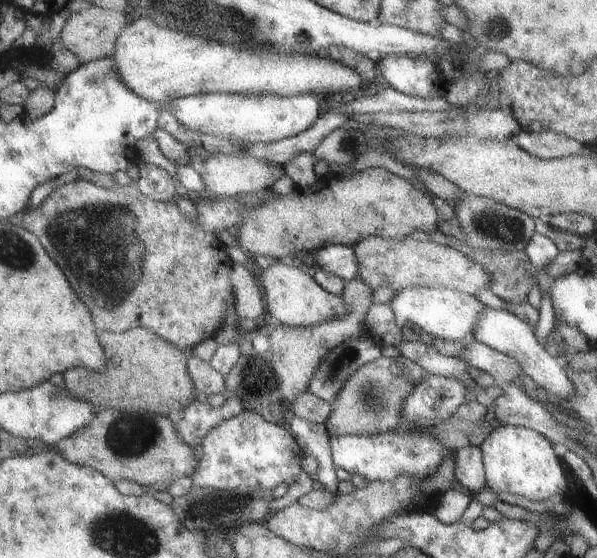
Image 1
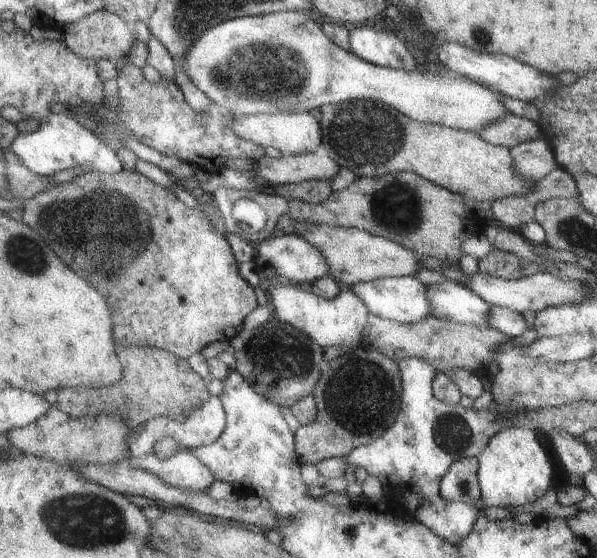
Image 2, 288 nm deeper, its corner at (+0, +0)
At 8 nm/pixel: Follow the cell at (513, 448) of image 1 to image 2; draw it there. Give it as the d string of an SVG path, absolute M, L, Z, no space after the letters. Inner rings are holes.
M505 428L491 444L479 454L479 482L483 488L483 500L489 508L513 508L519 510L527 504L541 500L553 484L553 466L531 428Z

